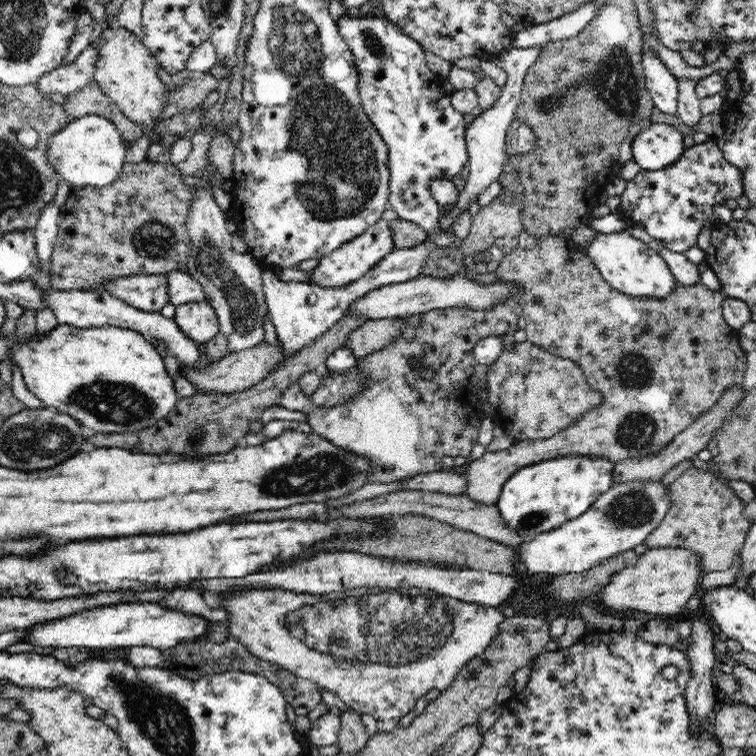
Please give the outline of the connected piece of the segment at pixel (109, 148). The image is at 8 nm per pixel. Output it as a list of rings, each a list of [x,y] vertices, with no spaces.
[[[91,114],[87,117],[72,119],[60,132],[49,138],[46,152],[48,162],[56,169],[56,174],[70,183],[72,188],[109,186],[118,179],[126,163],[126,151],[129,144],[120,135],[112,121]]]

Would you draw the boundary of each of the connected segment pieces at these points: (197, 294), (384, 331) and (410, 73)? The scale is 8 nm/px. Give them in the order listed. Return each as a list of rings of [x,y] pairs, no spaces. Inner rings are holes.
[[[170,271],[166,275],[170,304],[177,307],[179,304],[206,301],[202,285],[188,273]]]
[[[408,317],[366,320],[362,326],[353,330],[345,346],[357,359],[363,359],[370,353],[384,348],[397,339],[404,323],[410,322]]]
[[[344,14],[337,25],[355,58],[364,112],[388,147],[387,163],[391,174],[388,206],[402,220],[424,228],[434,246],[443,249],[458,244],[452,228],[439,225],[440,206],[429,187],[436,178],[451,180],[469,162],[463,114],[452,107],[442,80],[426,82],[434,78],[434,73],[424,61],[421,45],[384,16],[351,18]]]

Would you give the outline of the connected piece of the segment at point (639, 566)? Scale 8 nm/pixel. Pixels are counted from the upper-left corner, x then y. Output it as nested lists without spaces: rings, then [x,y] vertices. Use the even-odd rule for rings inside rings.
[[[654,548],[648,549],[638,557],[632,567],[624,567],[614,573],[607,585],[600,590],[600,598],[604,606],[610,610],[638,610],[646,614],[662,617],[676,614],[685,607],[688,598],[700,588],[698,576],[703,572],[702,558],[694,550],[685,548]]]

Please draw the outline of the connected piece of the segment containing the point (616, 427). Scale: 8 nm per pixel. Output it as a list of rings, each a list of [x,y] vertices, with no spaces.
[[[552,235],[541,238],[533,247],[530,247],[530,245],[528,247],[516,247],[510,254],[504,256],[501,266],[498,267],[498,270],[494,271],[493,276],[494,279],[507,279],[510,282],[519,283],[519,288],[521,289],[519,290],[518,299],[521,302],[523,308],[522,315],[526,321],[525,331],[527,334],[527,341],[542,347],[550,354],[568,358],[573,360],[576,364],[579,364],[581,369],[585,372],[588,385],[601,396],[601,402],[590,409],[587,414],[579,416],[568,429],[556,433],[550,438],[536,440],[526,439],[514,443],[514,446],[508,448],[508,450],[487,452],[482,458],[478,458],[478,460],[469,459],[466,464],[465,479],[467,487],[464,494],[469,496],[472,500],[477,500],[485,505],[495,504],[497,498],[500,496],[504,483],[516,472],[516,470],[524,466],[543,462],[545,459],[588,455],[595,458],[608,459],[608,461],[616,464],[620,461],[627,461],[628,458],[655,457],[660,450],[666,448],[668,444],[673,442],[674,437],[686,430],[688,426],[691,426],[701,415],[711,410],[713,406],[717,404],[717,400],[729,390],[729,387],[740,387],[742,385],[747,369],[747,356],[742,348],[738,329],[728,326],[728,323],[725,321],[725,316],[723,315],[723,300],[726,296],[720,289],[711,290],[702,283],[696,283],[690,286],[678,284],[675,286],[670,296],[664,298],[628,296],[627,294],[622,294],[614,290],[604,278],[602,278],[602,275],[599,273],[596,265],[591,261],[591,258],[588,258],[587,253],[582,251],[578,247],[578,244],[575,244],[575,241],[572,241],[572,239],[554,237]]]

